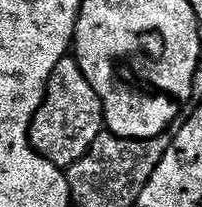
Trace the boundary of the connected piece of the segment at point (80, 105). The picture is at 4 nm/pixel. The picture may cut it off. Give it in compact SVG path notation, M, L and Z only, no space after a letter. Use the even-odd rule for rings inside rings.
M76 58L61 59L45 83L41 104L29 122L29 145L56 167L67 169L85 156L95 137L103 134L104 127L105 114L101 112L101 102L95 89L91 89L83 69Z

